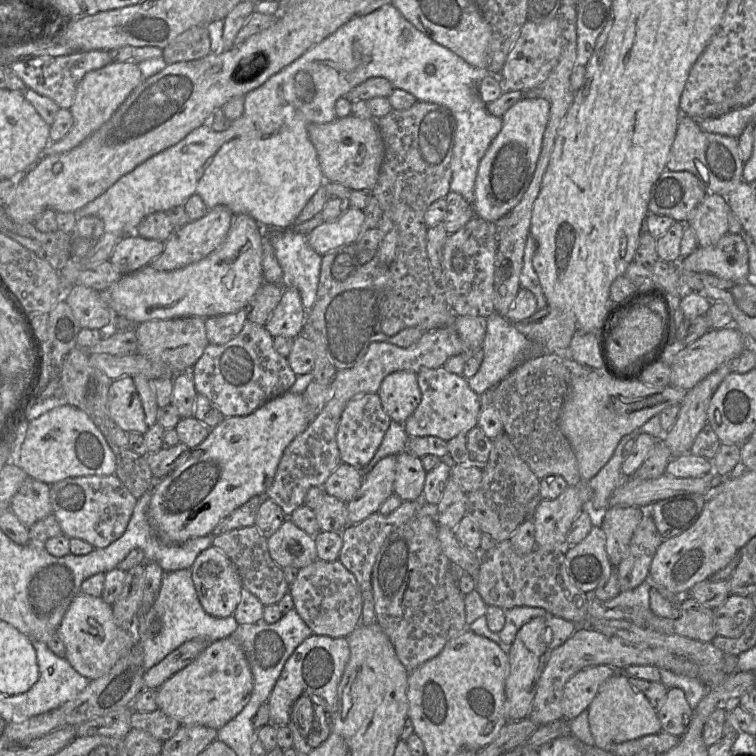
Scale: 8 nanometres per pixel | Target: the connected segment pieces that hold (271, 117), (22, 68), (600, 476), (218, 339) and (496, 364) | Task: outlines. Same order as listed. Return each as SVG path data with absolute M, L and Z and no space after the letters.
M392 3L384 4L369 14L355 16L260 87L248 92L245 95L243 115L232 121L227 130L216 132L206 122L174 146L152 156L122 176L103 194L75 211L76 220L85 216L97 216L103 221L106 232L120 233L122 236L135 234L137 226L147 215L166 212L183 205L192 195L199 195L209 209L223 205L233 215L246 214L264 228L270 228L268 234L284 273L285 285L288 283L296 287L304 308L310 310L316 301L322 256L311 248L307 235L290 228L324 184L324 175L316 149L309 139L307 125L332 122L337 118L335 103L340 97L346 96L354 87L371 77L384 77L392 83L394 89L409 92L419 102L442 105L452 112L456 120L456 132L451 158L450 191L459 193L472 204L479 163L503 126L502 118L490 114L480 97L478 86L484 75L486 73L482 70L471 66L453 51L418 30Z
M91 50L62 56L42 55L26 58L11 63L8 68L25 83L27 88L52 99L60 108L70 109L74 102L77 86L85 74L111 62L110 51Z
M633 431L623 436L608 462L588 481L593 492L592 502L594 511L591 514L593 526L601 526L604 515L610 508L609 499L613 491L625 479L621 473L623 447L628 441L635 440L638 435L639 431Z
M247 309L235 313L205 318L207 339L210 344L222 345L235 338L247 322Z
M493 312L486 318L486 332L482 344L483 359L479 370L467 379L469 387L478 395L482 395L503 380L520 364L520 352L526 349L531 341L518 332L505 317Z

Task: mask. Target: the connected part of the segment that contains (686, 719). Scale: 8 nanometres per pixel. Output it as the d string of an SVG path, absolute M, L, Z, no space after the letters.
M670 688L666 701L657 711L663 732L681 737L691 721L693 710L679 688Z

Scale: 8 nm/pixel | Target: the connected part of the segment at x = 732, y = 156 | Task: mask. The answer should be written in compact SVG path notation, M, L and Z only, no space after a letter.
M682 114L666 169L691 172L701 180L708 193L727 197L743 180L743 166L737 138L705 132L697 120Z

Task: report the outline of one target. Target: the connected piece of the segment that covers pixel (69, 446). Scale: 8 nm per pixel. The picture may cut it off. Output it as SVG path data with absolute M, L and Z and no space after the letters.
M66 404L28 422L18 451L17 466L28 476L51 485L70 477L114 475L116 458L104 434L88 414Z

